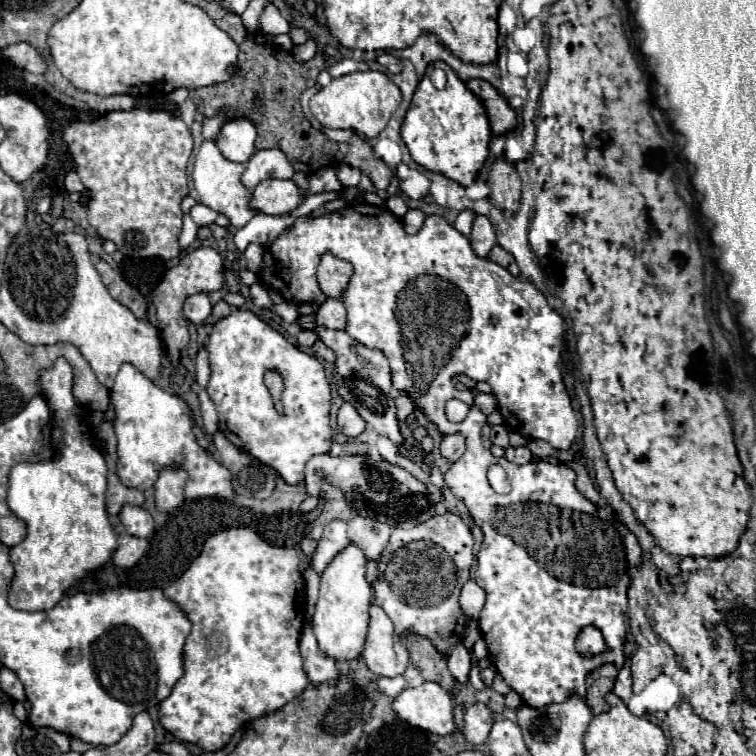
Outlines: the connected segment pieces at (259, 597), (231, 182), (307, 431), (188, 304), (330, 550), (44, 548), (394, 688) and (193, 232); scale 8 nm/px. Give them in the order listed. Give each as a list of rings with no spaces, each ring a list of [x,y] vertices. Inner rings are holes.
[[[251,528],[223,530],[223,532],[217,532],[217,534],[207,538],[207,542],[203,544],[201,554],[191,562],[187,572],[179,580],[175,580],[171,586],[165,588],[165,596],[175,600],[189,614],[189,618],[193,622],[191,636],[187,638],[187,644],[185,644],[185,674],[183,674],[183,680],[179,680],[179,684],[175,684],[171,696],[159,704],[159,722],[161,722],[161,726],[167,732],[171,732],[179,742],[195,744],[203,752],[219,752],[231,742],[231,738],[233,738],[233,734],[237,730],[245,728],[251,720],[255,720],[259,716],[277,712],[279,708],[283,708],[287,702],[291,702],[295,696],[299,696],[307,688],[309,678],[307,678],[307,674],[303,670],[303,656],[299,652],[299,638],[301,638],[301,632],[303,632],[303,626],[305,626],[305,582],[303,582],[303,576],[299,572],[299,556],[297,556],[297,552],[291,552],[287,548],[269,546]]]
[[[205,140],[201,144],[197,156],[195,156],[193,174],[191,174],[201,204],[205,204],[205,206],[209,206],[209,208],[225,214],[235,228],[243,228],[251,220],[251,216],[257,214],[255,210],[247,208],[251,192],[241,184],[243,170],[245,170],[245,164],[237,164],[237,162],[227,160],[213,140]]]
[[[235,308],[229,316],[221,318],[213,332],[209,334],[207,352],[211,360],[211,378],[207,384],[207,394],[213,400],[217,412],[219,412],[219,430],[235,444],[237,448],[243,448],[251,456],[255,456],[259,462],[275,468],[287,484],[299,484],[303,480],[303,468],[305,462],[315,454],[327,454],[331,448],[331,388],[325,378],[323,364],[301,352],[297,346],[287,342],[277,330],[267,326],[263,320],[259,320],[253,312]],[[265,370],[277,370],[283,376],[283,412],[279,414],[273,406],[273,398],[269,394],[269,388],[263,382]]]
[[[205,292],[193,294],[185,300],[185,308],[183,314],[187,320],[191,320],[193,324],[201,324],[209,314],[211,314],[211,302],[209,296]]]
[[[331,522],[325,526],[325,532],[313,552],[311,558],[311,566],[317,574],[321,574],[325,570],[325,566],[333,560],[333,556],[337,552],[341,552],[347,546],[349,538],[347,538],[347,524],[345,522]]]
[[[57,358],[51,368],[39,372],[41,396],[47,400],[53,412],[51,424],[61,430],[61,448],[51,460],[37,460],[37,462],[25,460],[13,466],[9,472],[7,506],[27,526],[25,540],[9,548],[9,558],[15,568],[15,576],[9,584],[9,604],[17,610],[27,610],[27,612],[51,610],[63,598],[67,588],[71,588],[87,572],[101,568],[109,560],[111,552],[117,548],[117,538],[109,524],[107,506],[105,506],[107,462],[95,444],[91,422],[85,420],[91,414],[91,410],[81,406],[73,398],[73,384],[75,384],[73,368],[65,358]]]
[[[395,676],[395,678],[377,678],[377,686],[379,690],[383,690],[387,696],[395,698],[405,690],[405,678],[403,676]]]
[[[185,214],[183,216],[183,232],[179,236],[179,248],[185,250],[195,240],[195,236],[197,236],[197,224],[191,220],[189,214]]]

